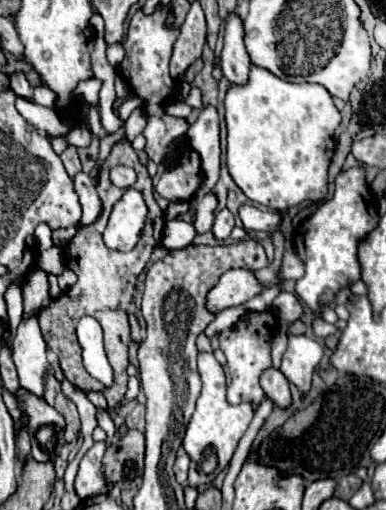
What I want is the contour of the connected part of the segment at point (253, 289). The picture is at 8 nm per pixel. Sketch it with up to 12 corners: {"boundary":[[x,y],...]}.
{"boundary":[[228,270],[208,294],[222,312],[260,294],[250,270]]}

